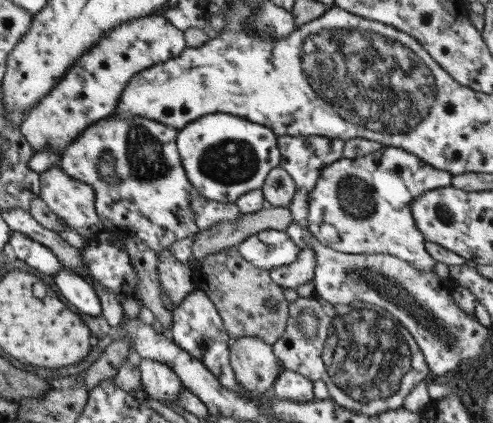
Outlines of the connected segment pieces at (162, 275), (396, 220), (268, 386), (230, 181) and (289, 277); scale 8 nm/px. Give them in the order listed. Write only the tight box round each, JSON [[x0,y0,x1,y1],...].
[[157,246,194,308],[308,147,452,271],[230,336,282,396],[176,112,280,203],[269,248,315,289]]

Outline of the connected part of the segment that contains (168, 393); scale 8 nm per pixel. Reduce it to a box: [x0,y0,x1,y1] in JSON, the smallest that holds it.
[138,359,183,406]

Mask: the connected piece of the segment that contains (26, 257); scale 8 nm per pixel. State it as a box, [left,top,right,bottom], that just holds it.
[9,231,65,276]

